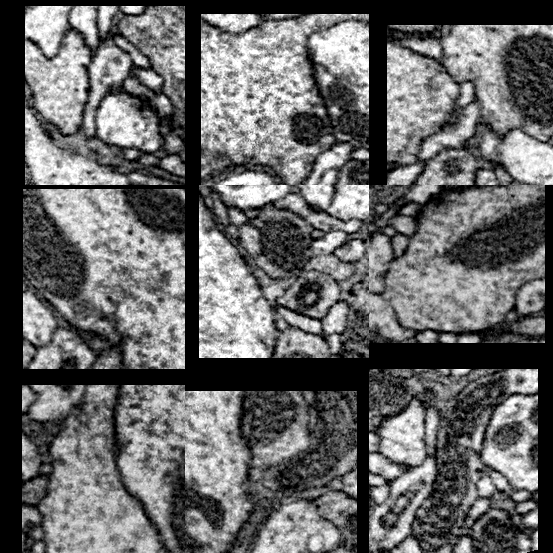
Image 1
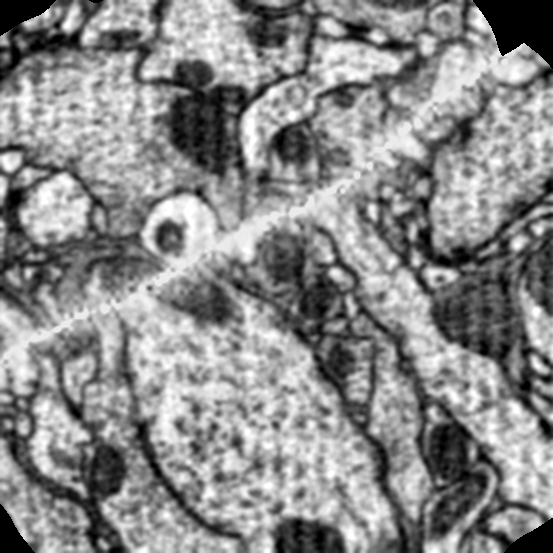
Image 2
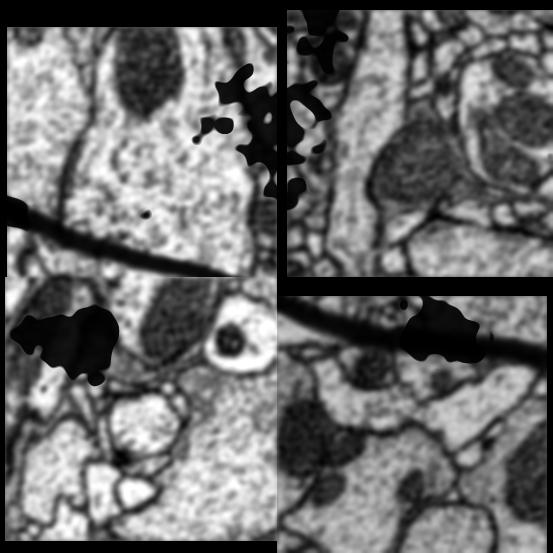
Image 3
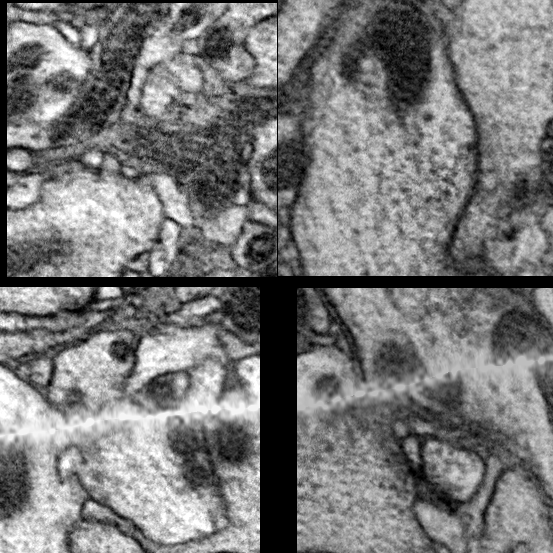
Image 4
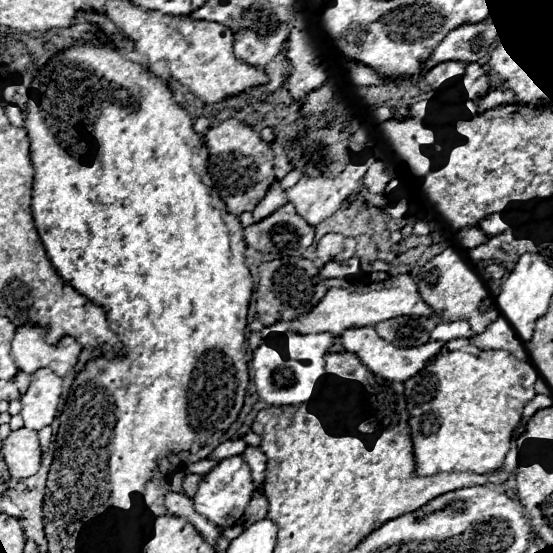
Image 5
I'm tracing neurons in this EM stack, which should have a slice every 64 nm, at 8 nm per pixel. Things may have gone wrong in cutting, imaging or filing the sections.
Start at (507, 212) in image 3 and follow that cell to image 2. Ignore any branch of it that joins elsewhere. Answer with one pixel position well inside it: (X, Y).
(516, 243)

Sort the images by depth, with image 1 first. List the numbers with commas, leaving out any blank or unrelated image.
1, 4, 5, 3, 2

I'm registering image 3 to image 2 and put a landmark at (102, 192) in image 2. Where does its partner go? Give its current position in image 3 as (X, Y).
(192, 414)

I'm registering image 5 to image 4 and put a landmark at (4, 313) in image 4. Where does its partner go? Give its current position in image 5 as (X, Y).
(490, 215)

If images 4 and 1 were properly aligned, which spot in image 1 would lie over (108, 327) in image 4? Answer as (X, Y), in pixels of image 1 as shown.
(400, 188)

